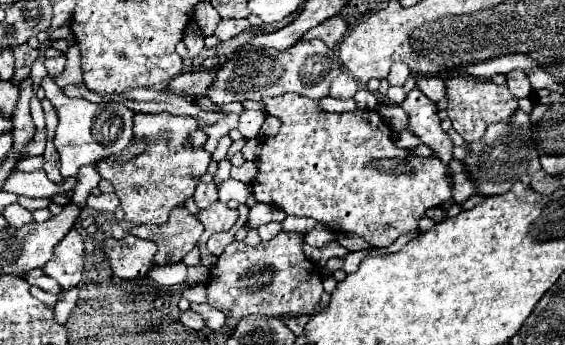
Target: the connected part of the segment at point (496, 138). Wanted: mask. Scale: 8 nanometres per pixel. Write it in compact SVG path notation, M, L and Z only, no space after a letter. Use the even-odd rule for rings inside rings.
M515 112L513 120L509 124L491 124L485 132L485 136L477 144L467 144L471 154L465 158L467 170L471 178L479 184L479 194L483 196L495 196L507 192L515 182L523 182L531 178L539 166L539 156L535 150L535 144L531 140L531 120L525 112Z

